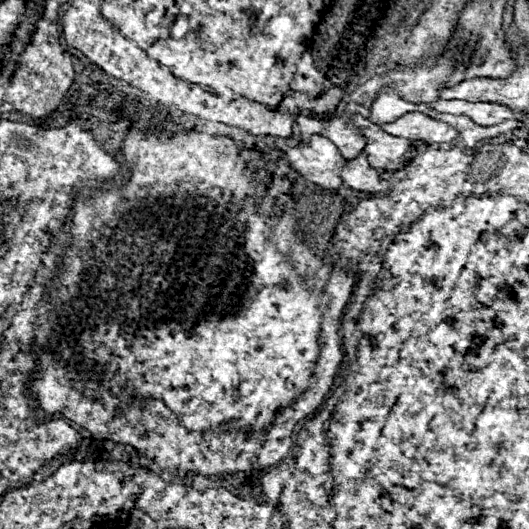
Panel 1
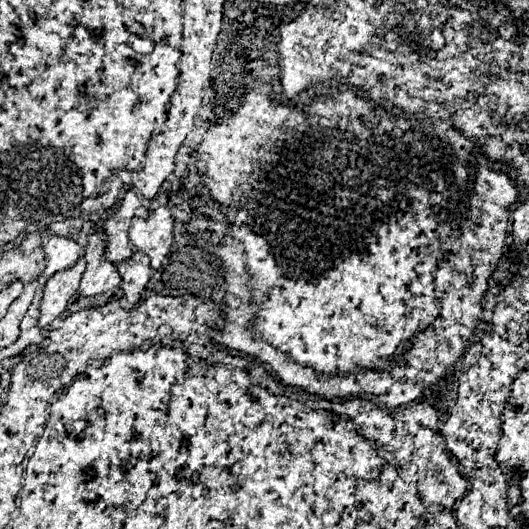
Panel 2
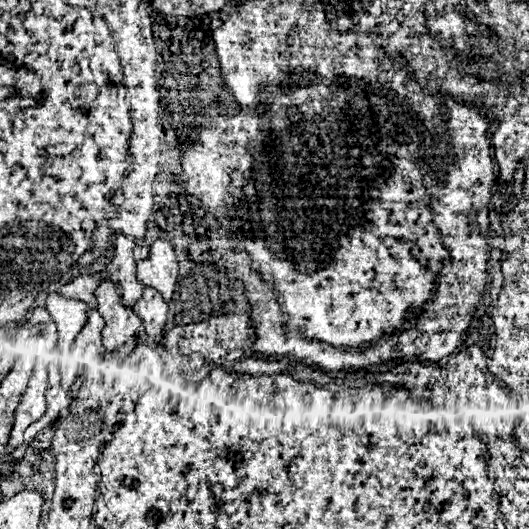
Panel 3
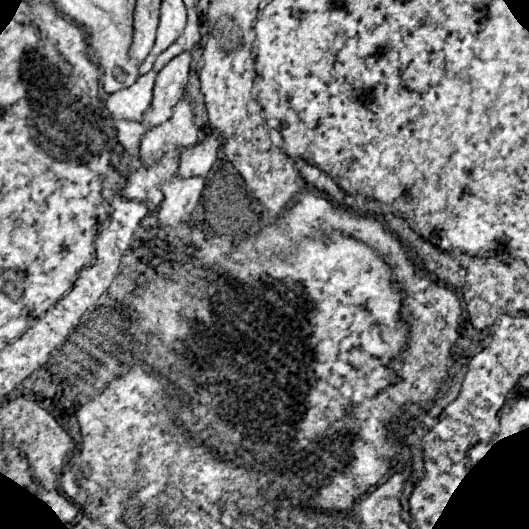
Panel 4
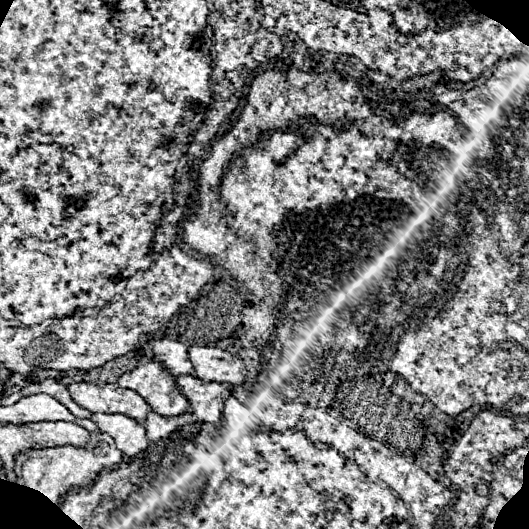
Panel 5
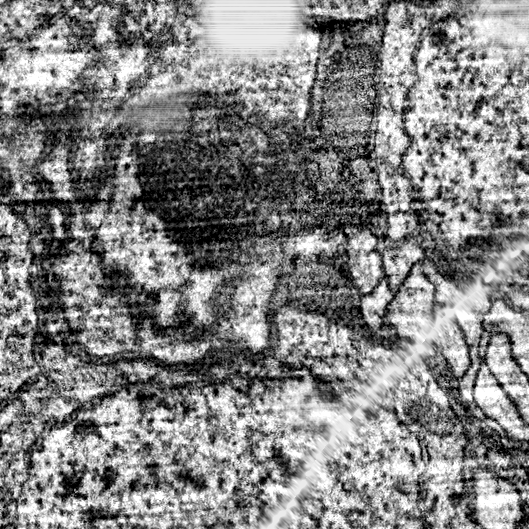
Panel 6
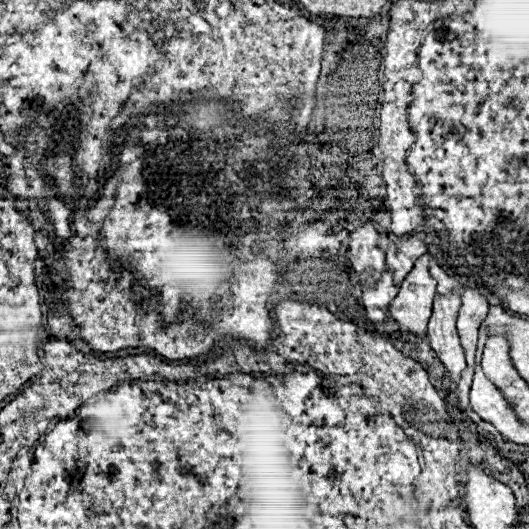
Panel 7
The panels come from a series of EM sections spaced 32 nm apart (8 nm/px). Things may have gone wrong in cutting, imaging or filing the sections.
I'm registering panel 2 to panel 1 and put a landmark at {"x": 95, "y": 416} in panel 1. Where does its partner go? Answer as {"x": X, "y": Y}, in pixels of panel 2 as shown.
{"x": 489, "y": 236}

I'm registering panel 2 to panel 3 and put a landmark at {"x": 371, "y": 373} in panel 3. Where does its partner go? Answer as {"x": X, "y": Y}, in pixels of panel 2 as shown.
{"x": 326, "y": 398}

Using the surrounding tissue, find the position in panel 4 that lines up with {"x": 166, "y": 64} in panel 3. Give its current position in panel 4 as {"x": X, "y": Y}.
{"x": 59, "y": 361}

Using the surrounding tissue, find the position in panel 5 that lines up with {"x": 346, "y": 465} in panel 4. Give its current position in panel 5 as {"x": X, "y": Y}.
{"x": 441, "y": 152}

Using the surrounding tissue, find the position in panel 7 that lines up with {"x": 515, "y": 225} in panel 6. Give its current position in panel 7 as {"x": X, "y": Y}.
{"x": 518, "y": 220}

